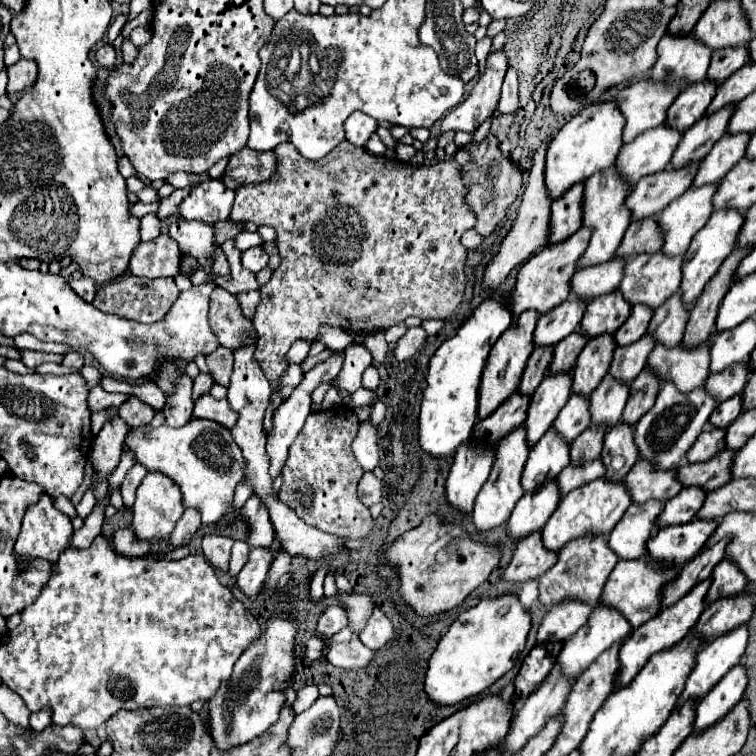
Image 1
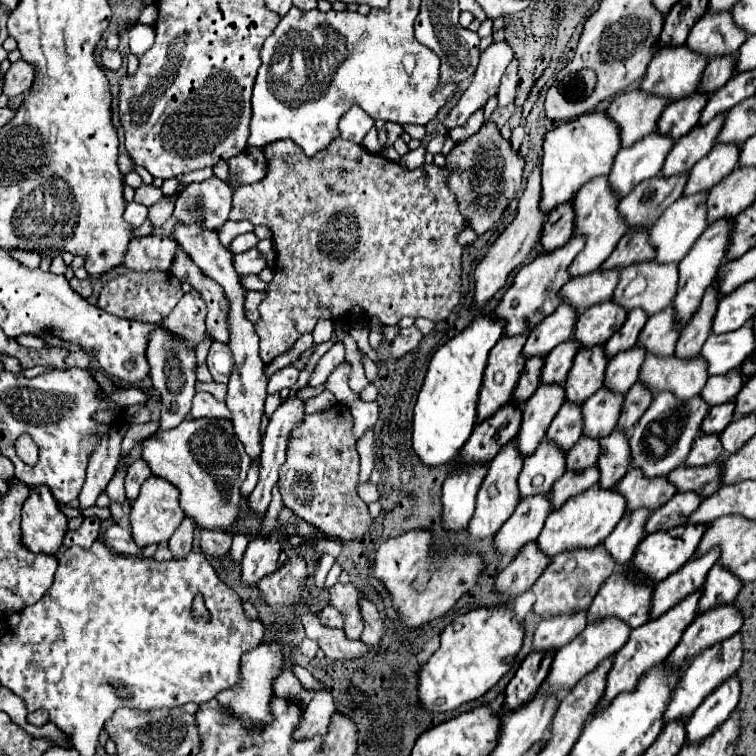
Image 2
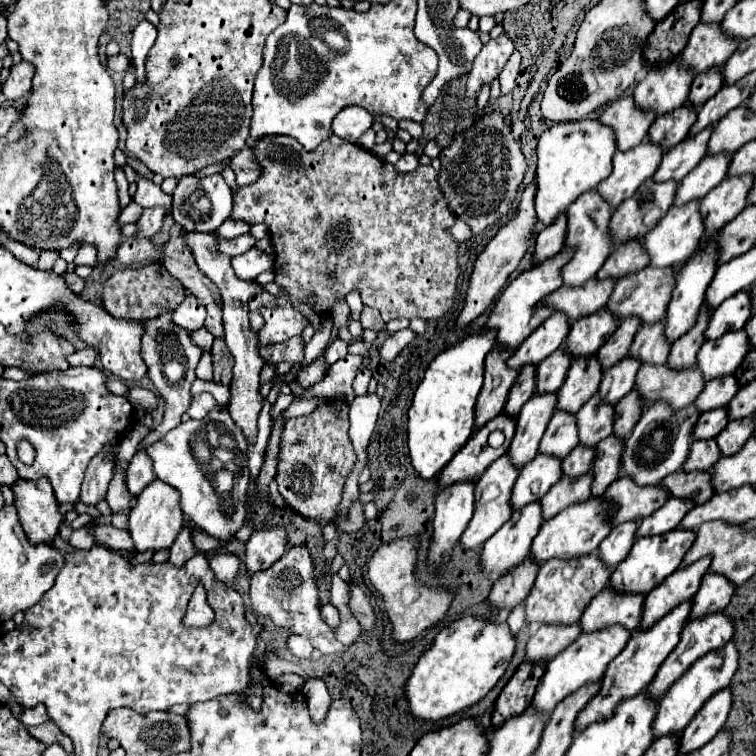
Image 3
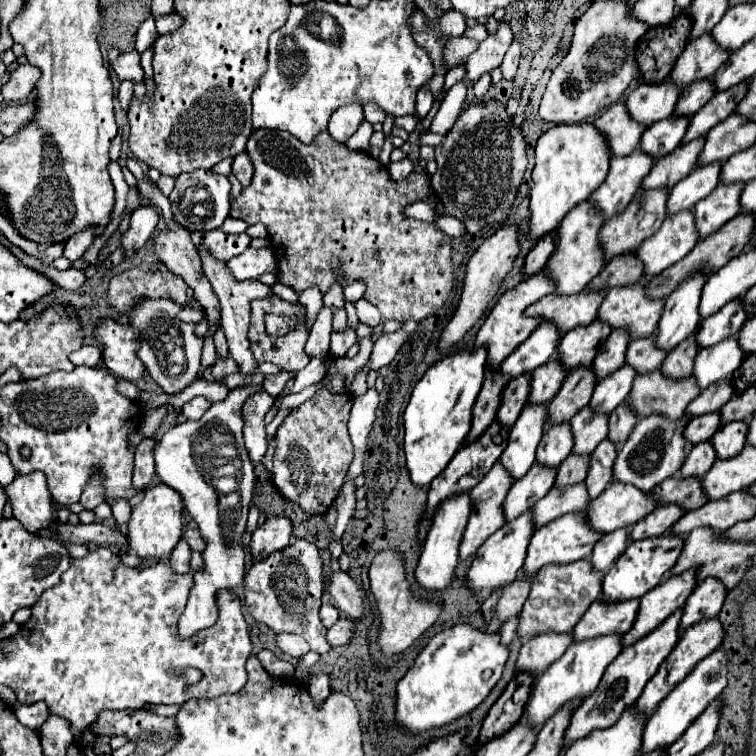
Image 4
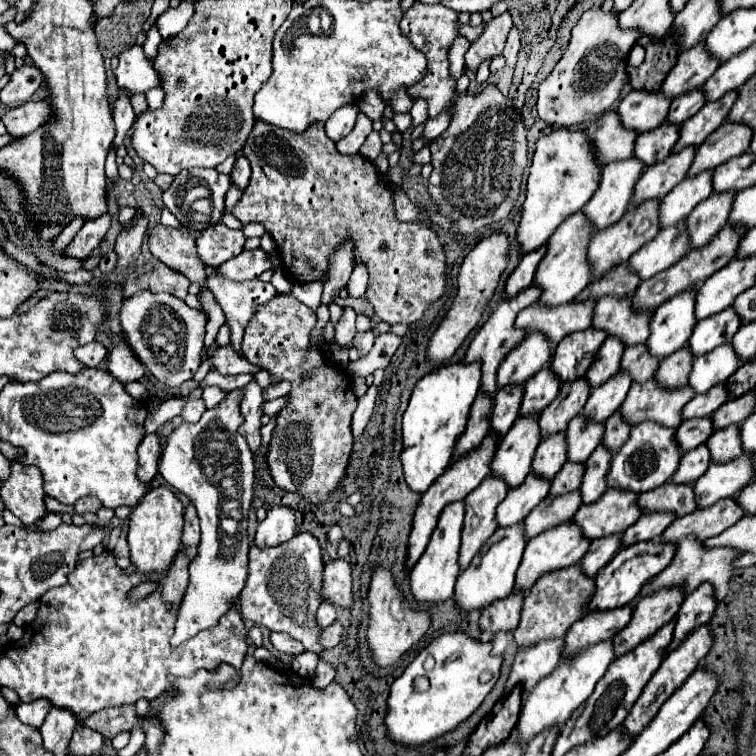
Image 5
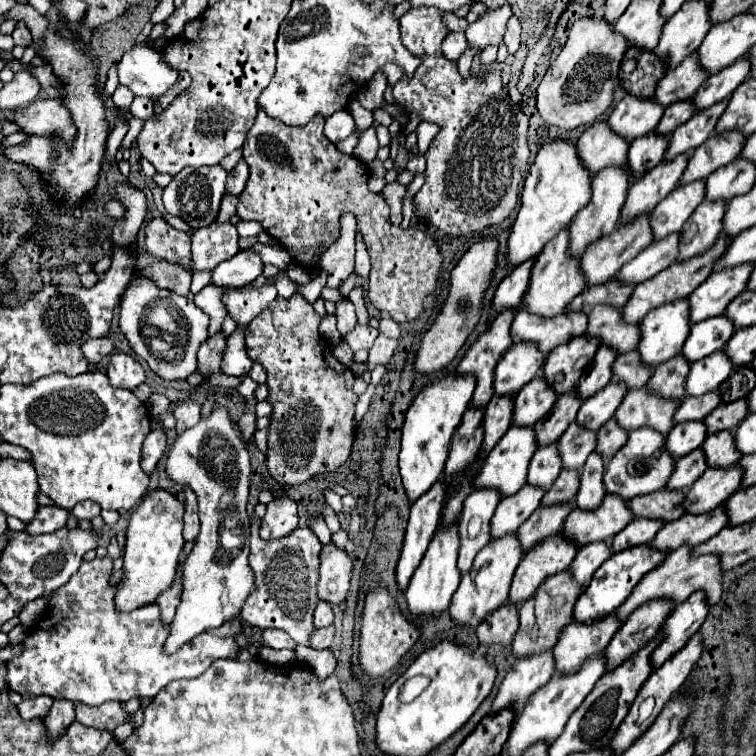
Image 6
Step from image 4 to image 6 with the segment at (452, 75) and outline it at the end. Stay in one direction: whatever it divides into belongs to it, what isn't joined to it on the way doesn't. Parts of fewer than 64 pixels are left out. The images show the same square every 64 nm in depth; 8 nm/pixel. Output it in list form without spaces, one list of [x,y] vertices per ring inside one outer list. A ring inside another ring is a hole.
[[[450,32],[450,36],[446,36],[444,40],[444,54],[454,62],[460,60],[466,48],[468,48],[468,42],[466,42],[464,32]]]

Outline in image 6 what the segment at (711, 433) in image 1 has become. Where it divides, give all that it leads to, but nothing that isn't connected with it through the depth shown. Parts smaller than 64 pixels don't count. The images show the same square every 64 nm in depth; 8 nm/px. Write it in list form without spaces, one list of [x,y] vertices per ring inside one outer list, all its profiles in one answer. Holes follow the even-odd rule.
[[[698,448],[686,456],[680,456],[676,460],[676,466],[674,466],[674,472],[668,480],[668,486],[672,490],[686,490],[694,484],[696,478],[700,478],[704,474],[704,470],[708,468],[706,464],[706,458],[704,458],[704,452]]]

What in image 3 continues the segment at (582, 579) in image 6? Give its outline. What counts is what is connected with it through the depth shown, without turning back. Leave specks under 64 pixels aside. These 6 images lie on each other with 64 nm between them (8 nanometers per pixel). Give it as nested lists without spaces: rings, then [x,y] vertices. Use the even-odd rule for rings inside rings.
[[[638,520],[622,522],[614,528],[612,534],[608,534],[600,544],[600,558],[610,566],[616,568],[630,552],[634,540],[636,540]]]

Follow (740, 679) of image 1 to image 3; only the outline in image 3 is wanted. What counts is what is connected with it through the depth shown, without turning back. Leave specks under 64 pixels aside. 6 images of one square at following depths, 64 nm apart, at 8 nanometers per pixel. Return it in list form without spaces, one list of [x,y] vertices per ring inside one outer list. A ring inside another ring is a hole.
[[[726,686],[724,690],[710,696],[710,700],[706,700],[706,704],[700,708],[698,716],[688,724],[688,728],[684,728],[680,736],[678,754],[688,754],[708,744],[708,740],[712,740],[722,730],[730,714],[730,708],[732,708],[732,692],[730,686]]]

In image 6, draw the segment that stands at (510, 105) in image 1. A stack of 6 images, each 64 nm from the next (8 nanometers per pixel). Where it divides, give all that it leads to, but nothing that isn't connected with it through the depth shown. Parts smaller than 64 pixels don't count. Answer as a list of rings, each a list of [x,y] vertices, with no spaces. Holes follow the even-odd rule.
[[[514,16],[508,20],[504,44],[506,44],[506,48],[508,48],[508,54],[516,54],[516,50],[518,50],[518,46],[520,46],[520,22],[518,22]]]

